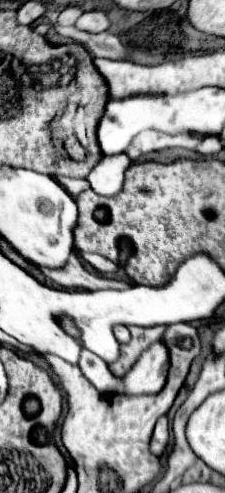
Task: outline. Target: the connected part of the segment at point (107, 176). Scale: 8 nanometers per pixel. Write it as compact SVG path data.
M127 155L103 157L87 177L87 181L91 183L91 189L105 197L117 195L123 187L123 173L131 163L133 161Z

